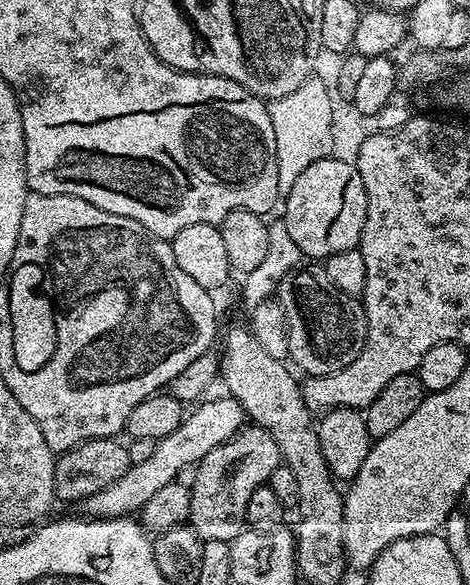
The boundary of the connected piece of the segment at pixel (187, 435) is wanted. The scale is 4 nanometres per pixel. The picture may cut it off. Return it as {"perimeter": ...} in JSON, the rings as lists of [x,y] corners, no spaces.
{"perimeter":[[[227,395],[216,397],[213,401],[208,400],[201,400],[195,406],[197,409],[193,413],[191,410],[185,416],[178,431],[157,441],[156,450],[154,455],[150,455],[150,459],[145,459],[143,463],[137,465],[129,465],[126,475],[122,475],[122,479],[110,483],[110,487],[106,487],[106,491],[98,491],[97,494],[90,495],[85,501],[79,502],[79,512],[88,519],[139,514],[146,499],[151,499],[161,487],[166,487],[166,483],[177,480],[181,476],[180,472],[187,465],[189,467],[199,465],[202,458],[210,455],[210,451],[214,451],[214,447],[232,440],[245,424],[244,408],[233,397]]]}

